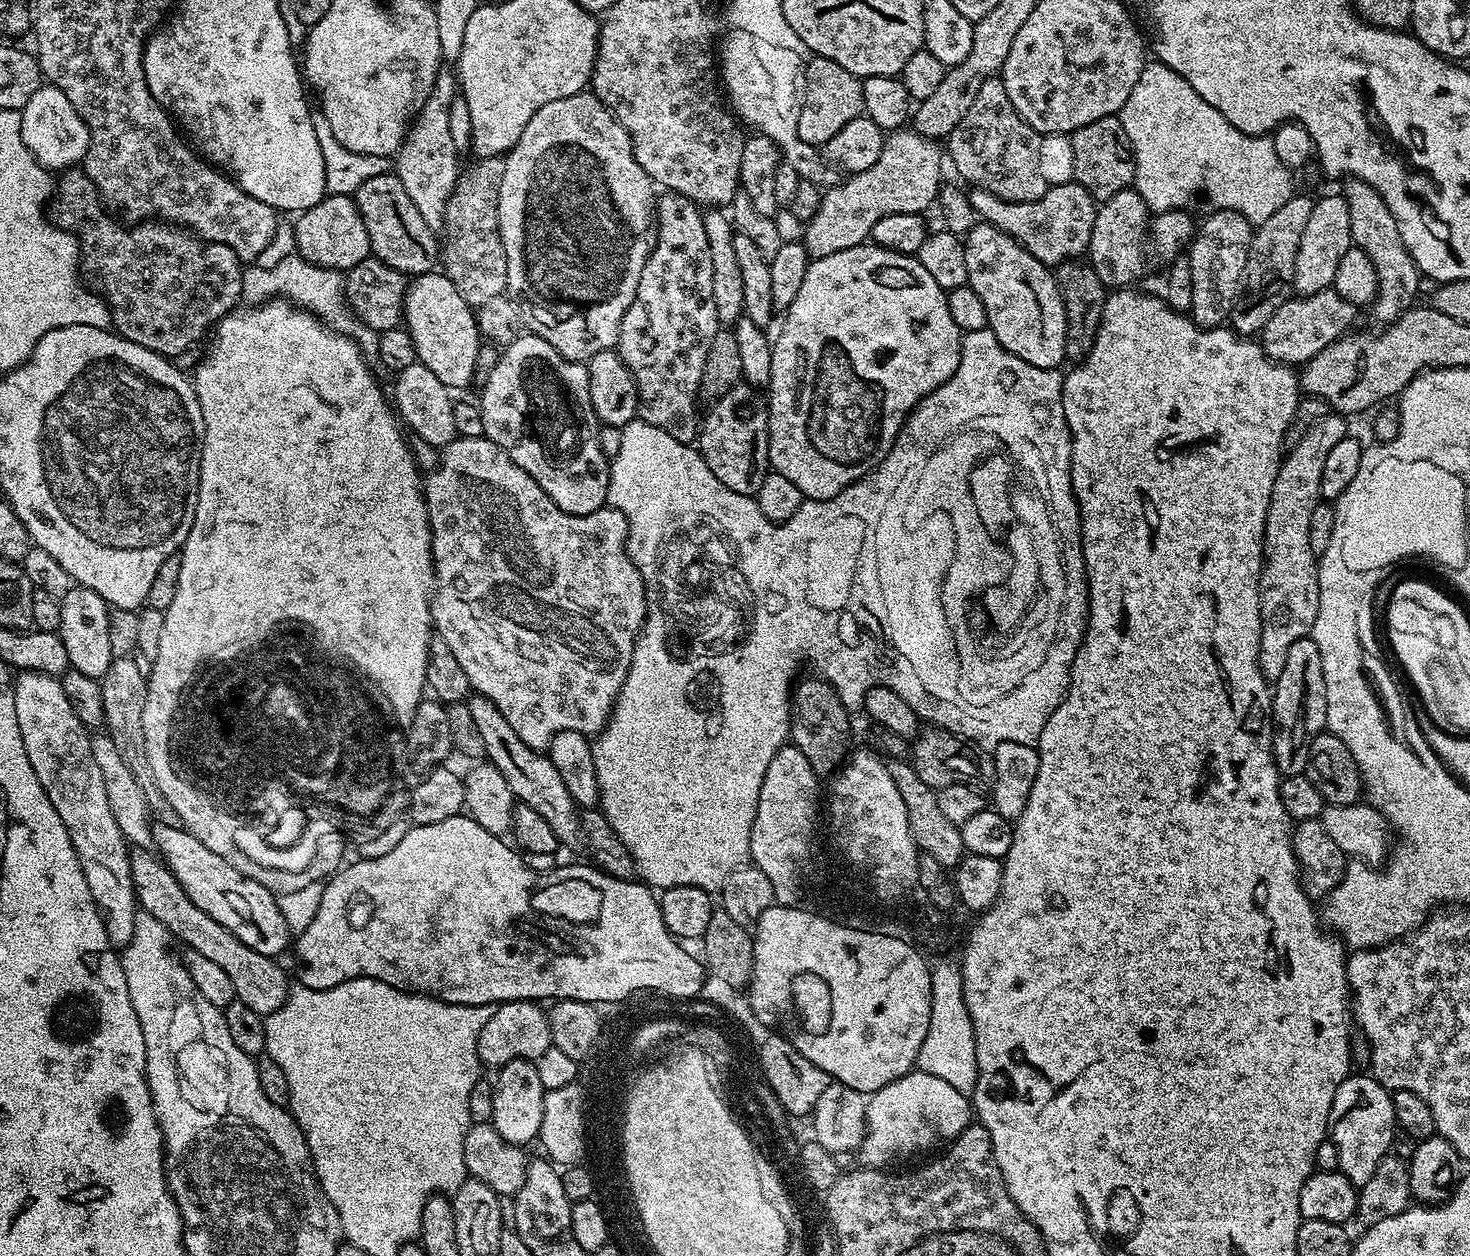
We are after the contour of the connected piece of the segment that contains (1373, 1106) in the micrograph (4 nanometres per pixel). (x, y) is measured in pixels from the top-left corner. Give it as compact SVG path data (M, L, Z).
M1350 1074L1334 1090L1334 1102L1330 1106L1328 1119L1328 1136L1330 1144L1336 1147L1335 1167L1350 1182L1357 1186L1370 1182L1374 1170L1378 1170L1378 1162L1392 1152L1392 1140L1397 1134L1394 1118L1394 1102L1392 1092L1381 1086L1370 1074L1356 1076Z

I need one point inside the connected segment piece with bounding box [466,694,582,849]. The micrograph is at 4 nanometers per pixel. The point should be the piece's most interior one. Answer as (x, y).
(533, 779)

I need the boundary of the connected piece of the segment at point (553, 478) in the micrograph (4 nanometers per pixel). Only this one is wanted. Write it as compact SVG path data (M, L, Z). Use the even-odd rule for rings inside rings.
M521 334L514 342L503 345L498 362L490 370L488 377L482 381L481 388L484 389L480 392L478 403L482 410L484 437L498 445L506 454L510 454L510 458L514 463L522 466L522 470L526 470L526 474L530 474L534 478L534 482L538 482L538 486L542 486L542 490L546 490L546 494L550 494L550 498L554 498L554 506L558 506L566 514L581 516L582 514L594 514L594 510L603 508L608 504L608 469L610 460L609 457L602 454L600 443L598 442L598 434L602 425L596 419L590 402L590 378L588 377L587 363L579 360L568 360L562 354L558 354L558 350L554 350L554 346L550 346L550 342L546 342L546 338L538 338L531 334Z

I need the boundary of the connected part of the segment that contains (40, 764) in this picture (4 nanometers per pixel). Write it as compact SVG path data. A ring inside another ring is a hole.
M20 672L14 687L14 714L18 714L26 758L30 758L30 766L34 766L38 782L42 782L42 790L46 790L50 806L58 810L58 818L62 818L62 826L66 826L66 834L70 834L74 854L78 854L92 900L103 915L110 942L113 946L128 944L134 934L138 911L130 874L130 845L110 811L106 786L102 783L98 762L94 762L89 729L84 727L78 714L74 714L74 706L70 706L70 698L66 698L66 690L62 690L57 677Z

